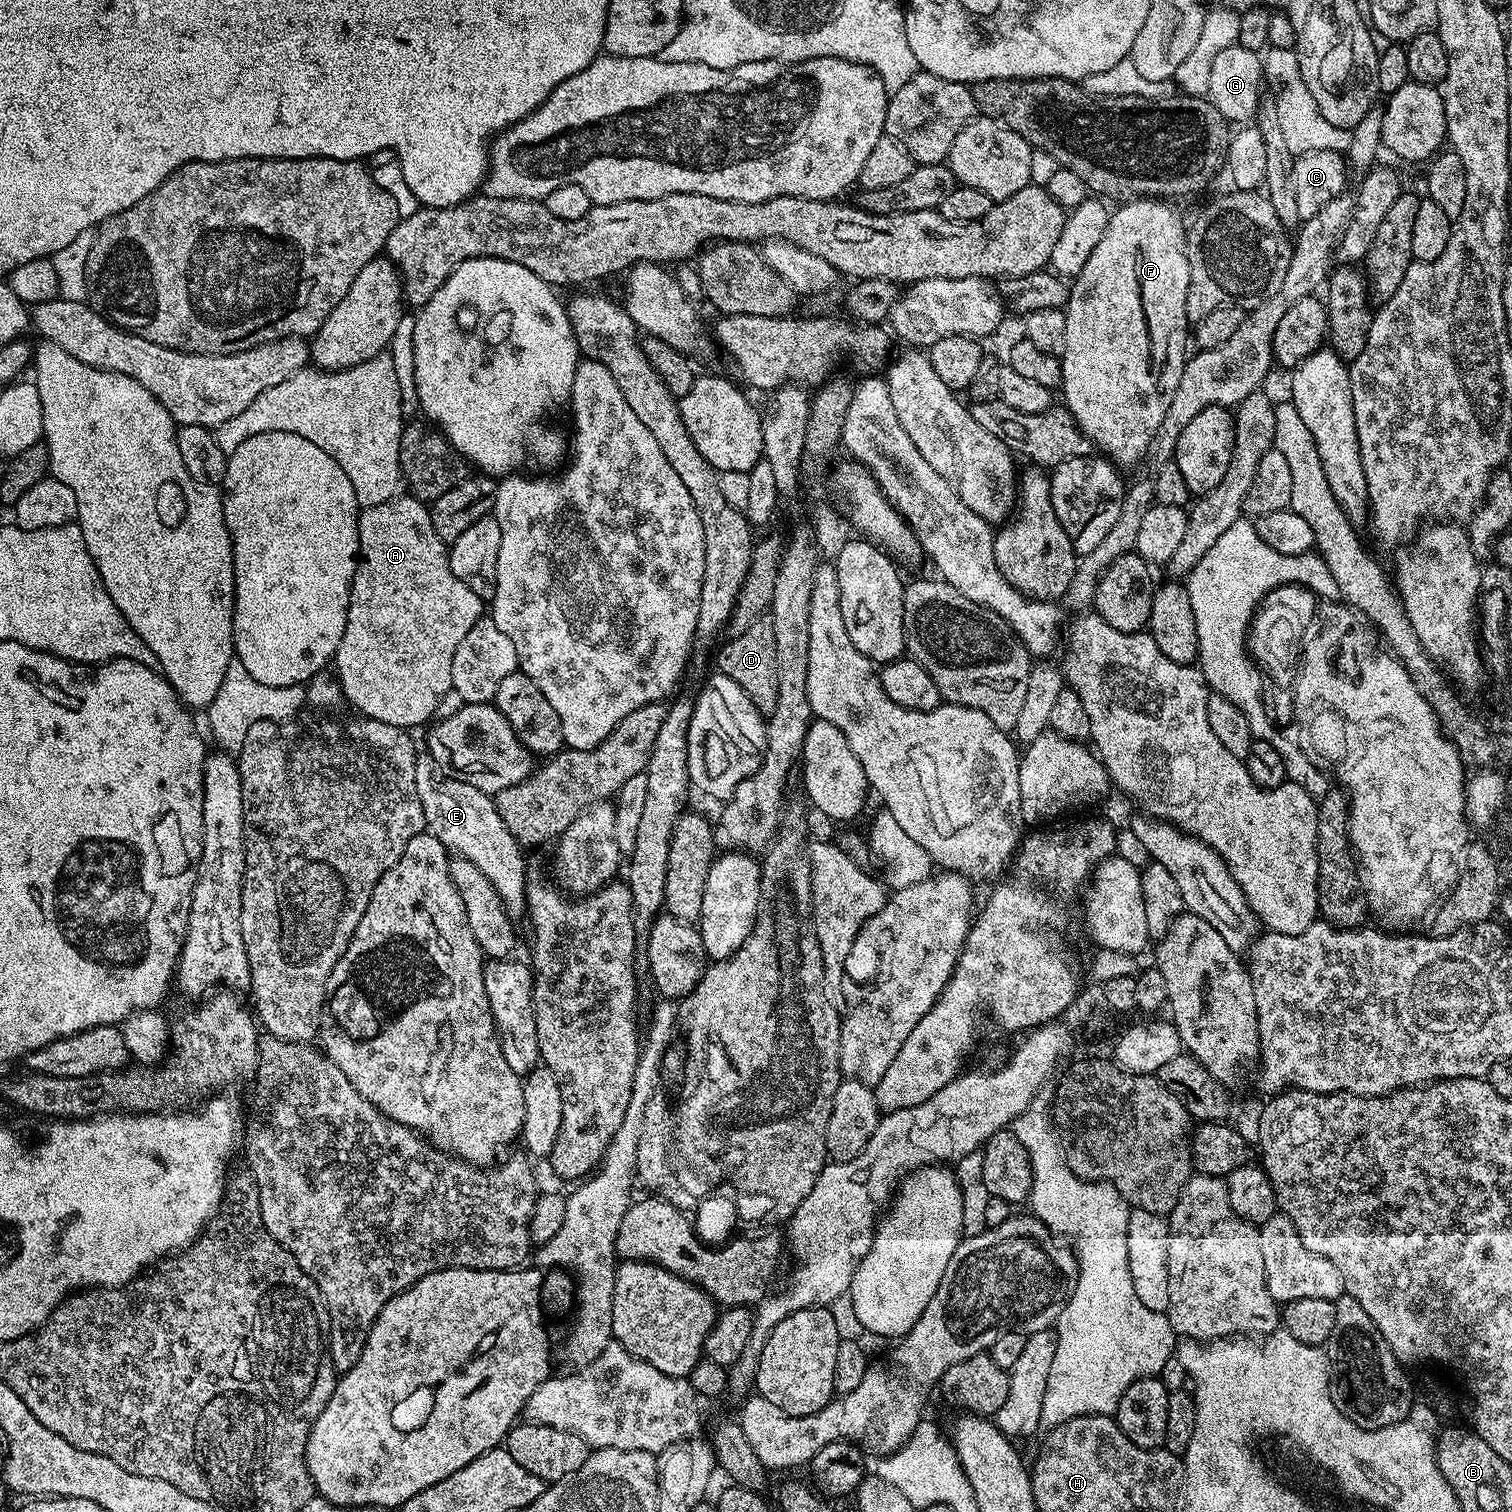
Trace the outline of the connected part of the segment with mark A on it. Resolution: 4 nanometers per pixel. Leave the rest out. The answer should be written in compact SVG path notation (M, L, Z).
M411 494L396 496L378 506L363 509L360 513L358 534L360 535L360 555L350 590L346 630L342 634L342 642L338 642L338 650L334 657L334 669L336 668L334 676L340 685L343 699L349 700L360 711L357 713L361 717L386 722L390 726L398 726L405 730L413 730L412 728L418 727L419 724L425 723L424 725L427 725L435 717L436 707L442 700L442 696L452 688L451 666L453 665L455 651L458 650L462 640L466 638L466 634L470 633L471 627L485 615L486 604L485 601L478 598L478 594L474 594L474 590L470 590L470 586L466 586L466 582L462 582L462 578L458 578L454 574L454 570L450 570L449 545L442 538L438 538L438 534L434 530L429 505L417 500L415 496Z

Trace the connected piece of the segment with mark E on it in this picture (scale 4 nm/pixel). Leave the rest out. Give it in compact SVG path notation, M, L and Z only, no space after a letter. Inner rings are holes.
M420 754L416 758L416 781L418 798L422 802L424 827L438 842L442 842L449 853L466 858L490 878L498 898L506 906L509 916L523 917L528 907L528 874L524 868L525 849L510 834L502 814L498 814L495 799L489 793L470 786L470 782L449 774L430 755Z

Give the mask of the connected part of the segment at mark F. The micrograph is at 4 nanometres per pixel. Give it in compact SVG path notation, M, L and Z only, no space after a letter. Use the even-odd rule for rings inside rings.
M1133 198L1121 203L1120 208L1108 217L1106 234L1102 234L1098 246L1094 246L1086 266L1071 281L1068 290L1068 303L1063 310L1066 314L1066 350L1060 361L1062 366L1063 403L1069 414L1078 422L1078 426L1092 439L1093 445L1107 459L1117 465L1136 464L1145 459L1150 442L1154 442L1154 434L1158 434L1158 426L1162 426L1162 418L1166 418L1166 410L1170 410L1170 402L1174 399L1174 390L1178 390L1178 378L1182 378L1182 370L1186 363L1184 347L1190 344L1190 321L1186 314L1186 294L1190 286L1190 262L1188 261L1188 241L1186 239L1186 224L1180 221L1180 216L1171 208L1171 203L1160 198Z

